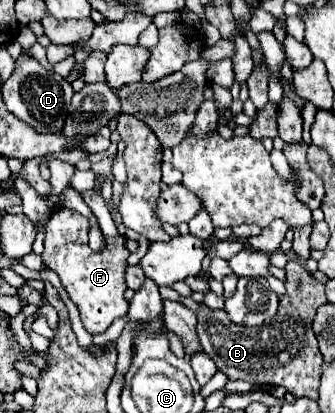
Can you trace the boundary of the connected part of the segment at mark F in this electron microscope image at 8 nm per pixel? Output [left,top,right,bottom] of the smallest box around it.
[41,207,129,334]

